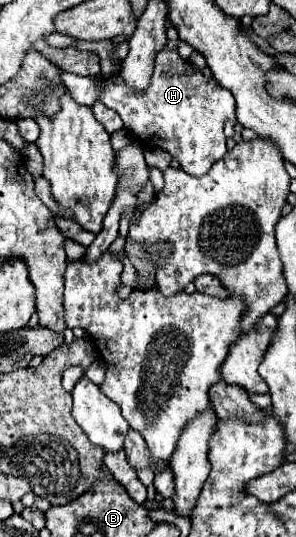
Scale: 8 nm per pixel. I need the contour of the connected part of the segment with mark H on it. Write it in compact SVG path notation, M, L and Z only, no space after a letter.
M165 47L157 53L151 83L141 93L127 87L119 71L109 77L99 75L97 83L101 93L99 101L121 115L127 133L141 143L167 151L179 161L185 173L201 177L227 153L223 127L225 121L237 123L233 93L219 87L215 79L207 79L203 73L195 71L185 59L181 59L177 49Z

